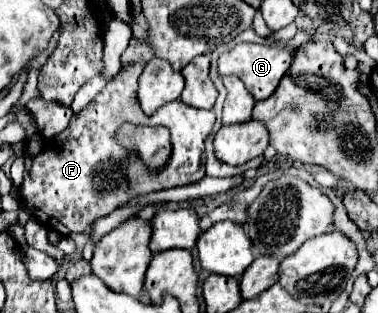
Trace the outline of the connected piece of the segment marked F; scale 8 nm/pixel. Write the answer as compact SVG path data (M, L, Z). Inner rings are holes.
M139 64L123 70L93 102L79 114L73 114L69 126L57 136L43 138L43 134L37 132L25 142L25 180L19 188L19 200L31 218L47 230L59 232L61 236L87 232L97 218L111 214L115 208L125 206L135 198L157 190L195 184L205 176L205 172L201 172L203 142L215 124L213 110L195 110L181 100L175 100L161 106L151 116L143 114L137 99L141 70ZM125 122L165 126L171 132L171 158L167 166L161 170L147 170L131 150L117 144L115 132Z

